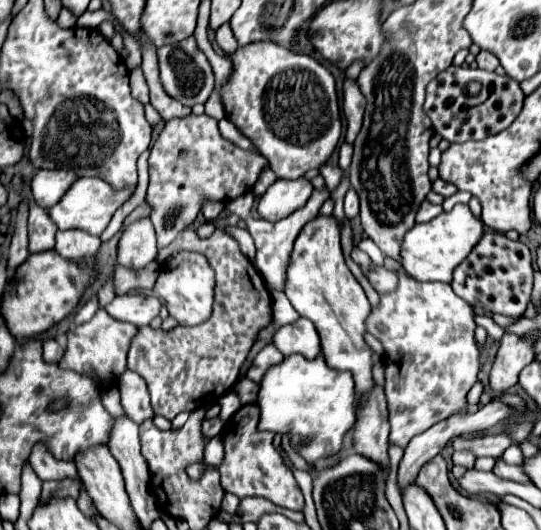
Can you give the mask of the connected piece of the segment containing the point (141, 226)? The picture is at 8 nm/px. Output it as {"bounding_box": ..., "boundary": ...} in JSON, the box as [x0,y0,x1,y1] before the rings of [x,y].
{"bounding_box":[118,219,156,269],"boundary":[[[138,219],[130,223],[118,243],[118,263],[134,269],[146,267],[156,257],[156,237],[150,219]]]}

